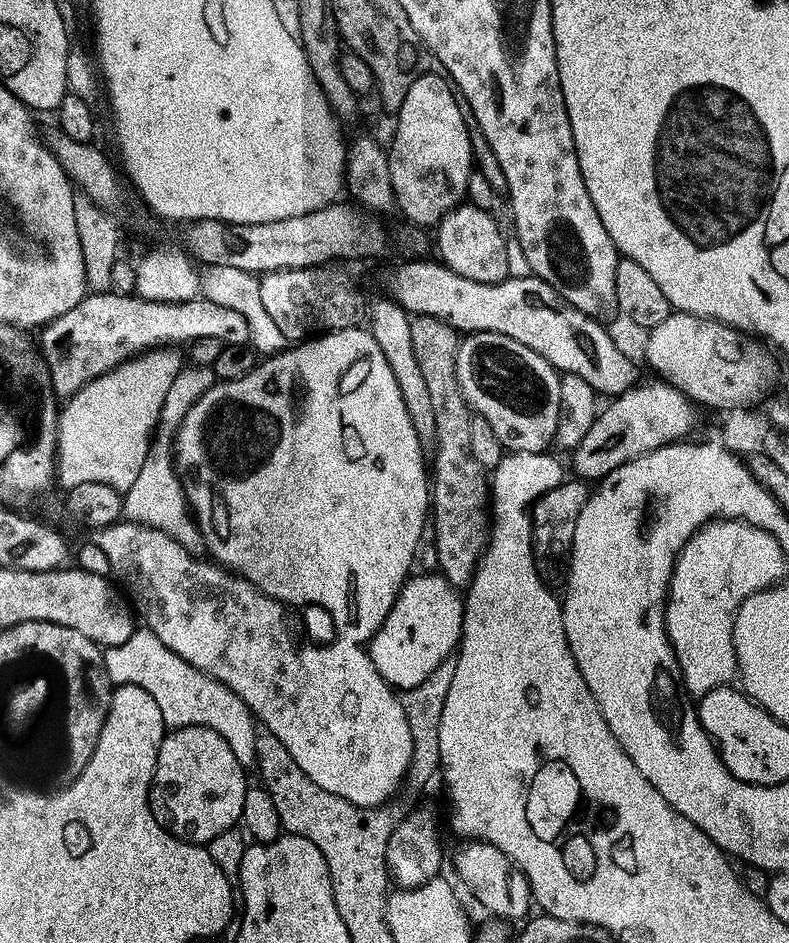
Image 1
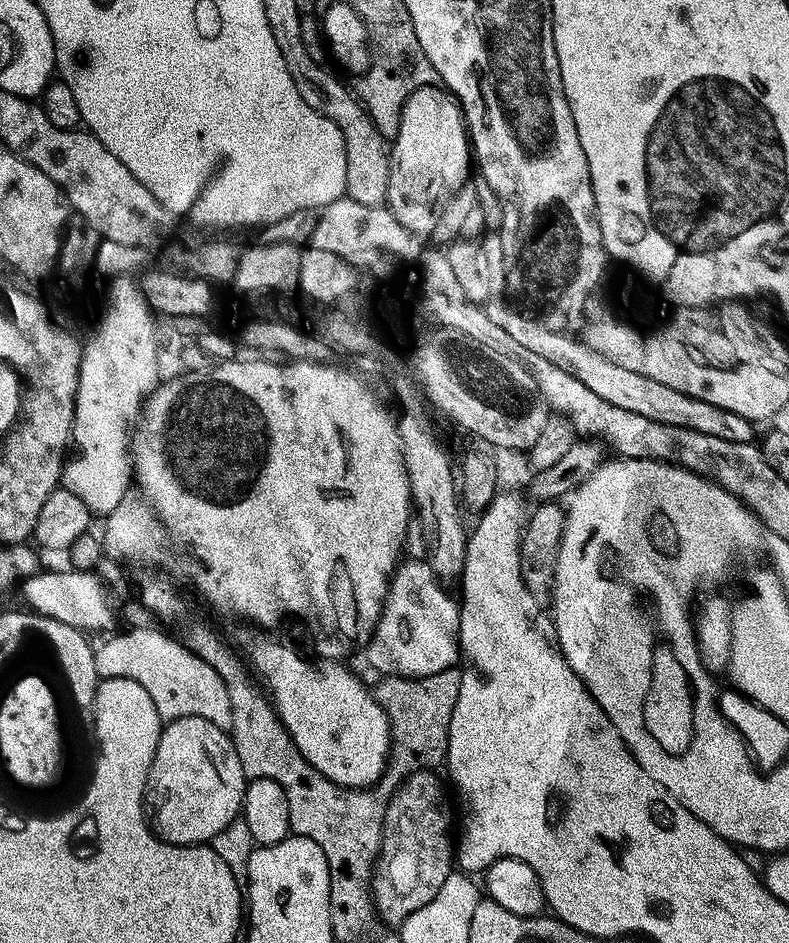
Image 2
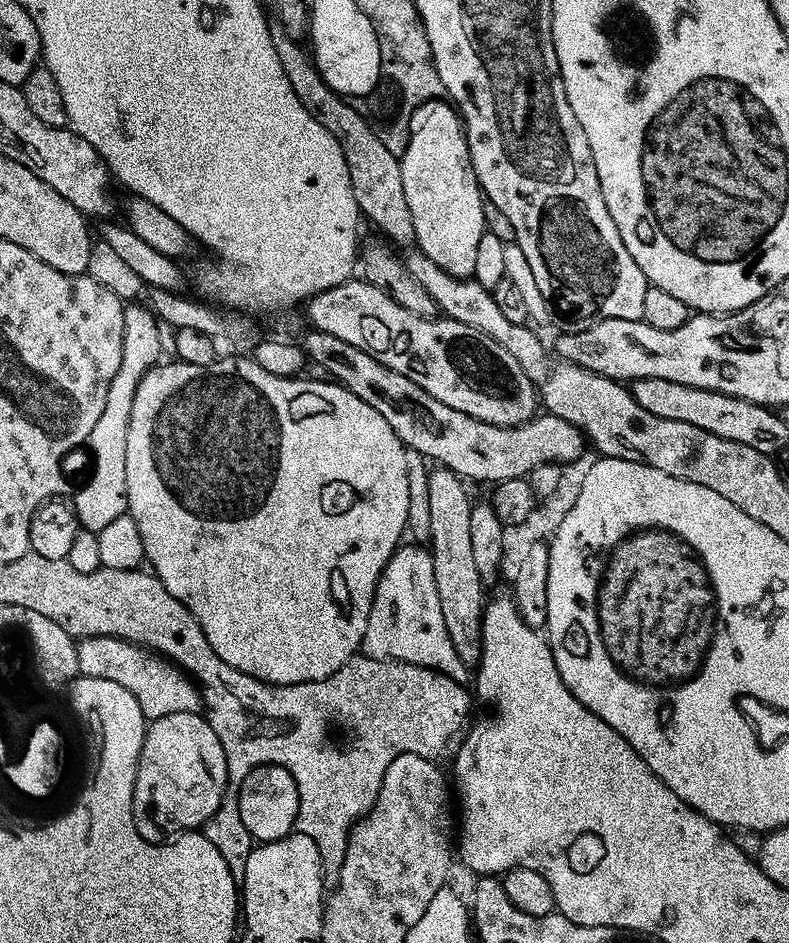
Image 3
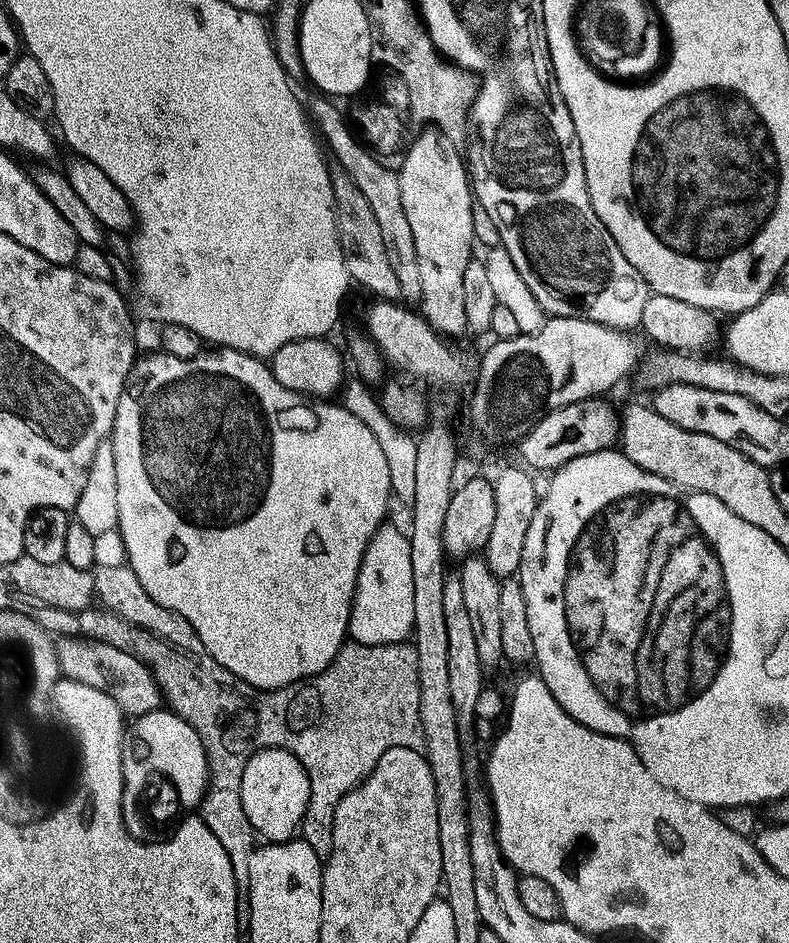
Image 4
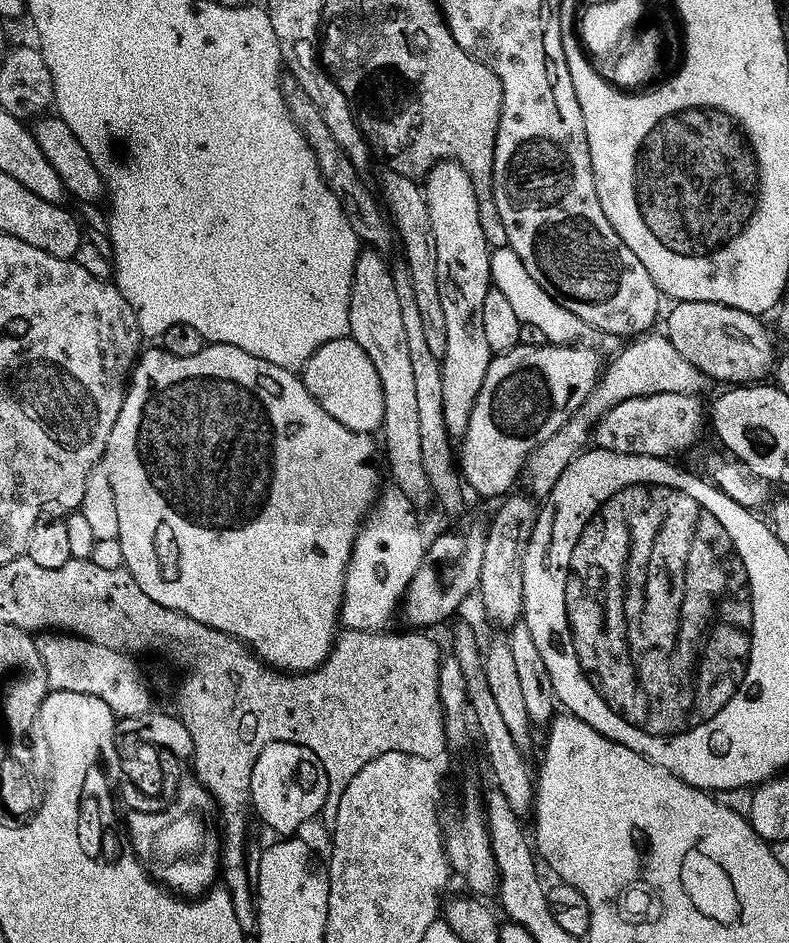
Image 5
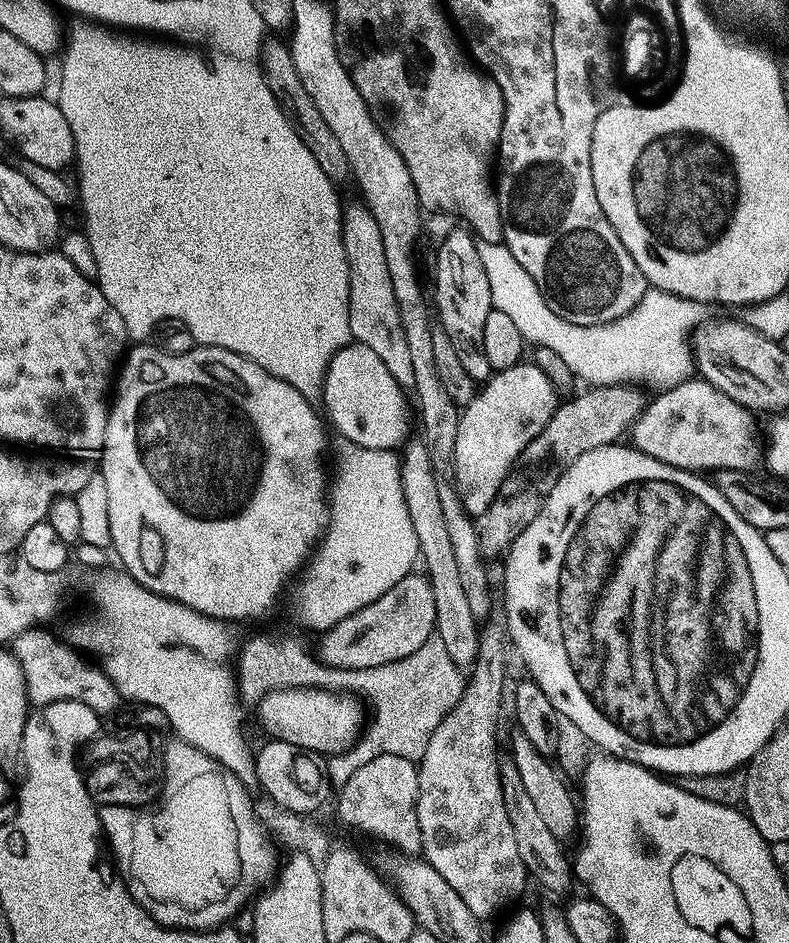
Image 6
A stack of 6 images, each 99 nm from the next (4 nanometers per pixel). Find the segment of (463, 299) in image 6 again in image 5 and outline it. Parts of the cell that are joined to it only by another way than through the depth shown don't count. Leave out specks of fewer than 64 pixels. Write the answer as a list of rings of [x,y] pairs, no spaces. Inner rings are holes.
[[[452,158],[441,159],[441,164],[436,164],[428,172],[428,181],[422,184],[424,199],[427,201],[428,207],[428,227],[430,229],[431,249],[432,251],[440,251],[440,271],[437,276],[444,276],[444,280],[490,280],[490,249],[488,247],[488,239],[485,238],[482,230],[482,222],[480,221],[480,204],[476,201],[476,191],[472,185],[472,179],[468,176],[468,172],[462,165]]]

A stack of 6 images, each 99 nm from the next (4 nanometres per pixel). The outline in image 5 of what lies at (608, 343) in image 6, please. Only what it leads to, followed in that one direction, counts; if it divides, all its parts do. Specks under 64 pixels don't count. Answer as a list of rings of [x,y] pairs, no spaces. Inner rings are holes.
[[[505,246],[495,249],[491,253],[490,280],[495,291],[500,292],[502,298],[506,298],[506,302],[510,302],[510,310],[514,310],[521,325],[528,327],[529,324],[530,327],[537,328],[544,335],[541,337],[547,343],[572,346],[583,341],[580,339],[583,338],[584,331],[586,331],[584,320],[570,314],[570,310],[566,310],[566,306],[562,306],[553,296],[546,294],[546,290],[542,290],[542,286],[538,286],[538,282],[534,282],[534,278],[530,278],[526,266],[511,248]]]

